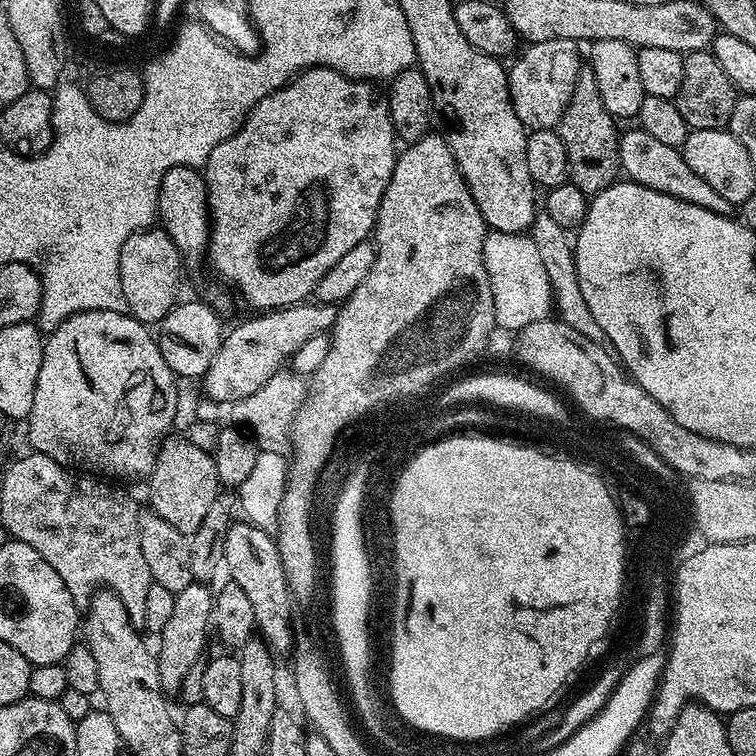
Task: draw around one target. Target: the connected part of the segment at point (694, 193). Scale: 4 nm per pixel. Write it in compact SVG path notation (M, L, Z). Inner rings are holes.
M633 126L628 133L625 131L621 135L620 166L623 175L631 183L641 184L650 190L658 190L662 194L670 194L694 206L702 206L702 210L725 214L733 211L734 205L726 202L722 194L716 193L707 182L702 182L702 178L698 178L698 174L694 174L694 170L690 170L690 166L686 166L686 158L681 149L665 146L663 142L650 138L650 134L646 134L639 126Z

